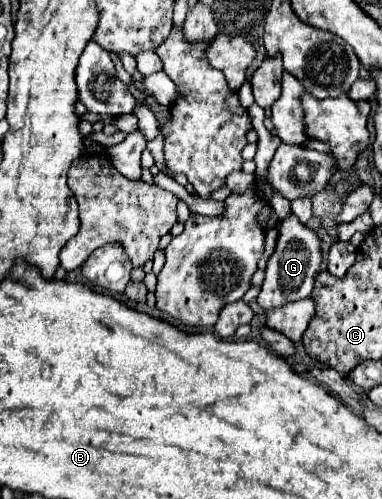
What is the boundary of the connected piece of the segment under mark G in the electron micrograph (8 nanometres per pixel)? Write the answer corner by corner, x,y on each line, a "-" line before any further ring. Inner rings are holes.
293,214
287,220
283,220
277,228
279,228
279,240
277,240
273,256
269,258
267,276
265,276
261,294
257,296
257,304
263,310
307,298
313,290
315,274
321,270
321,248
319,248
319,238
315,232
303,226

